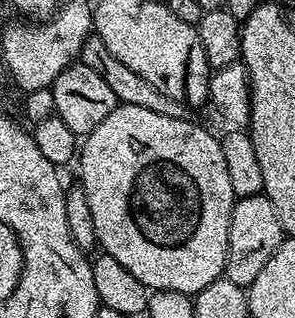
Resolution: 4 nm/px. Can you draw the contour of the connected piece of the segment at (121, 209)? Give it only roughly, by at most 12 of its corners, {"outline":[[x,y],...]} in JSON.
{"outline":[[119,105],[76,165],[97,244],[151,291],[223,276],[222,142]]}

